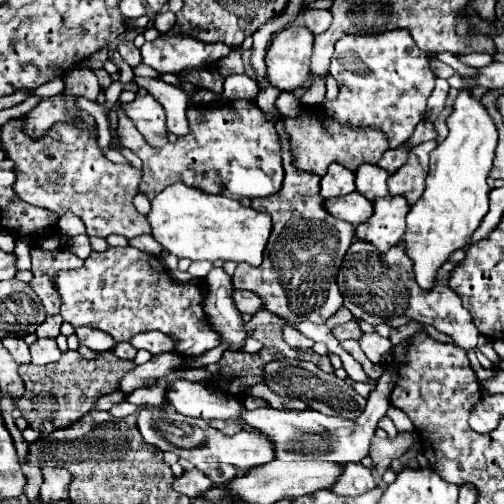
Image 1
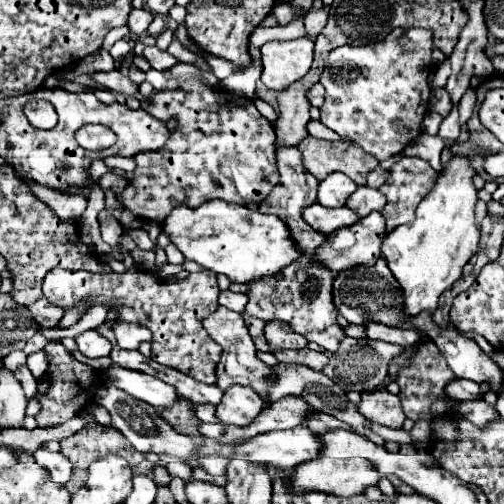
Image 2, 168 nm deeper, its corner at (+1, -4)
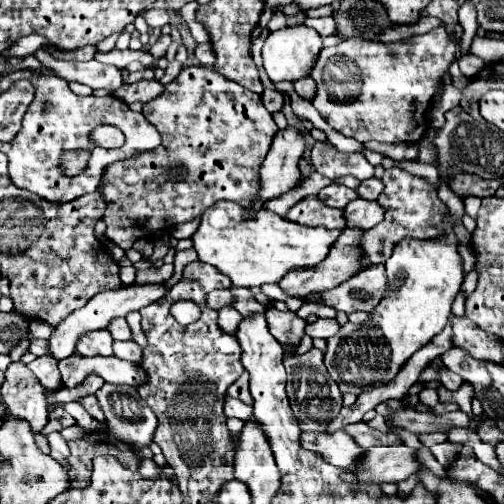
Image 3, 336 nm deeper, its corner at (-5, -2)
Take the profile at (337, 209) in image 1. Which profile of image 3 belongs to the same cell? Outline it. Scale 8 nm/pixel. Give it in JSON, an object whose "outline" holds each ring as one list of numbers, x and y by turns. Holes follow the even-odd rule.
{"outline":[[305,197,295,207,289,209,285,219,303,223,309,227,327,227,327,229,345,229,347,219,343,219,343,211,335,211,321,203,317,197]]}

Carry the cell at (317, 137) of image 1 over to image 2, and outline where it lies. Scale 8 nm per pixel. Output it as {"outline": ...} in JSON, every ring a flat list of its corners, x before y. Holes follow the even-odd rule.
{"outline":[[311,135,301,141,299,151,303,153,305,167,323,181,327,175,339,171,353,179,357,185,365,185,365,177,373,171,379,161,369,157,361,147,347,145,347,143,331,143,323,139,315,139]]}

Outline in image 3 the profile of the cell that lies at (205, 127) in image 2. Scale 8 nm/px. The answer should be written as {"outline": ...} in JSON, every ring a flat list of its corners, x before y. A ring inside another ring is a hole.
{"outline":[[183,67,177,79,165,85,163,95,143,105,143,115,159,129,163,143,155,151,141,153,139,157,117,161,105,169,101,193,107,203,105,209,105,235,121,249,131,249,135,239,151,237,153,233,165,233,167,229,185,221,191,221,213,203,227,199,241,207,251,207,255,195,259,195,259,167,271,147,277,133,277,125,271,113,263,107,261,97,247,91,235,81,225,79,211,67]]}

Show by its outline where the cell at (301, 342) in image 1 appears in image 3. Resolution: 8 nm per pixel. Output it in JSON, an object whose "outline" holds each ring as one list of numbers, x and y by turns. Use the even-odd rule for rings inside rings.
{"outline":[[275,307,267,309,265,319,267,319,271,335,283,345,285,359,287,359,287,355,299,345,299,341,305,335,305,321,299,319,295,313,279,311]]}

